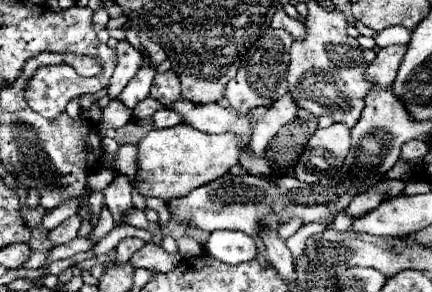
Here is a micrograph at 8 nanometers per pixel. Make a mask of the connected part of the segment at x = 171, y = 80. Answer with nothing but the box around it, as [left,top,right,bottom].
[150,70,180,106]

